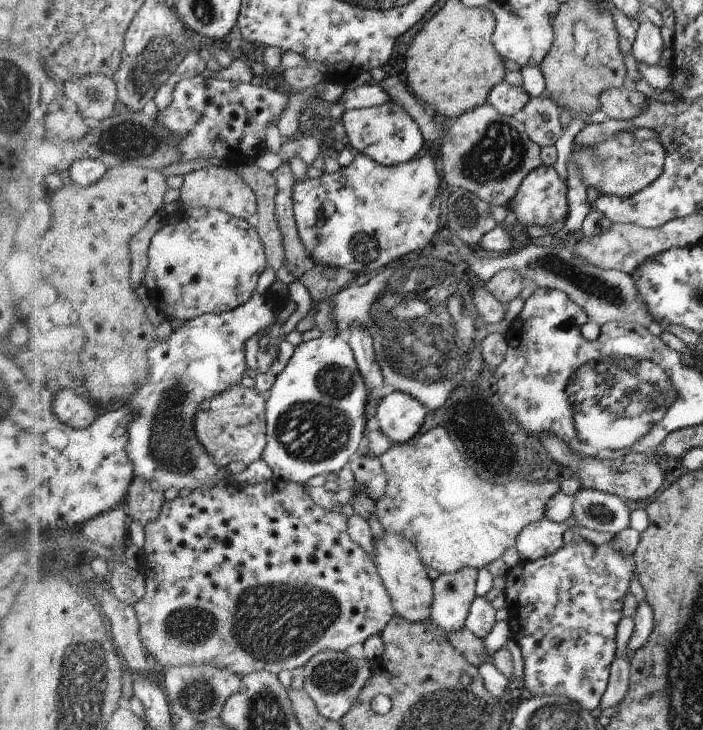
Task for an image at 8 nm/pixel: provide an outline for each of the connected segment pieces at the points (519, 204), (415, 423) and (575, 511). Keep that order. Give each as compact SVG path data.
M542 165L529 172L528 178L524 180L520 190L506 207L515 213L518 222L526 228L564 223L568 216L567 192L566 182L559 177L554 166Z
M394 391L382 398L375 412L374 426L393 443L405 443L424 429L426 408L413 396Z
M580 488L574 495L570 523L596 532L619 533L632 518L622 497L604 491Z

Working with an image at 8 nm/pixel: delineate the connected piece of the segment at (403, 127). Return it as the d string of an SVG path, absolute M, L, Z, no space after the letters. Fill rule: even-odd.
M388 100L386 104L360 109L348 109L342 114L346 138L350 149L355 153L369 156L378 164L394 166L408 162L422 150L424 140L420 134L420 127L410 118L406 109L395 101Z

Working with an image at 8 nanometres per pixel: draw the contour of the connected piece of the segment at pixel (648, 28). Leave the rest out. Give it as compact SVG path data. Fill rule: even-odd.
M643 17L639 22L637 36L633 42L632 55L637 62L656 66L662 58L663 38L661 30L648 18Z

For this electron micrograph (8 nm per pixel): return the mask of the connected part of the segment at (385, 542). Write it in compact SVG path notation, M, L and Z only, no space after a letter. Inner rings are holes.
M385 532L382 538L375 540L374 554L375 563L389 595L393 599L393 609L398 616L416 624L430 618L430 604L432 602L432 582L426 574L426 565L421 559L416 545L409 538L396 534L396 532Z

